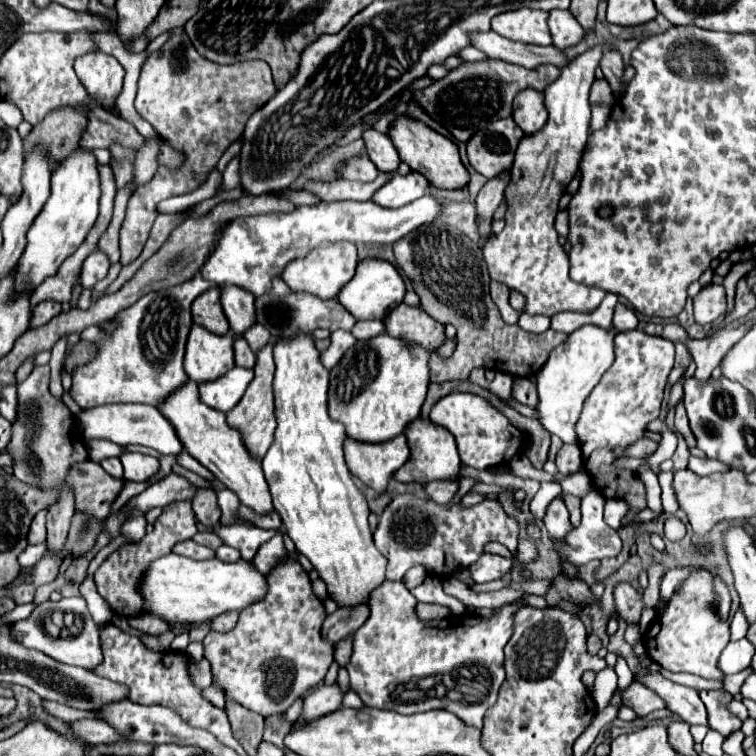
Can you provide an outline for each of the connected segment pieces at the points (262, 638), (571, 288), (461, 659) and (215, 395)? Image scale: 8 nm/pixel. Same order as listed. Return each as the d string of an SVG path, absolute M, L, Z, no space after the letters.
M287 560L267 574L267 584L267 596L259 604L245 608L239 614L239 622L233 632L227 636L209 632L203 640L203 656L211 664L213 684L225 692L225 700L235 700L243 708L249 708L251 712L257 712L265 718L285 712L297 698L305 696L307 690L319 686L333 662L333 644L327 644L321 638L321 624L327 614L323 602L313 594L311 580L303 566L295 560Z
M597 46L577 56L545 90L549 120L539 132L521 140L511 168L511 182L505 188L507 224L499 236L487 240L483 246L489 276L505 284L509 290L521 292L527 298L529 314L553 316L563 310L593 312L605 298L603 290L577 284L569 278L569 258L559 246L557 232L553 228L559 200L579 168L579 160L589 138L589 90L595 82L595 70L599 66L601 54L603 48Z
M383 582L383 586L379 588L379 592L375 592L373 600L371 600L371 616L367 618L367 622L353 634L353 656L349 660L349 664L345 666L349 676L351 676L351 690L359 694L359 698L363 700L365 706L371 708L381 708L381 710L395 710L399 714L417 714L421 710L449 710L453 712L457 718L461 718L465 724L475 726L475 728L483 728L483 716L487 712L487 708L491 708L497 700L497 692L505 680L505 668L503 668L503 648L509 642L511 634L513 634L513 616L519 608L527 606L527 600L519 600L507 606L501 606L491 618L483 618L483 616L447 616L443 620L421 620L415 612L417 606L417 598L409 592L409 588L405 588L403 582Z
M235 366L217 380L201 382L199 400L203 404L207 404L209 408L229 412L241 400L247 384L251 382L251 376L253 376L253 370Z

